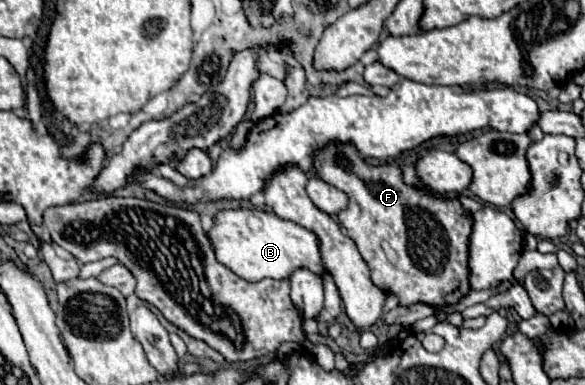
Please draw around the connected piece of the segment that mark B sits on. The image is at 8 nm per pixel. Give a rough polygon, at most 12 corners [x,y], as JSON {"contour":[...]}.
{"contour":[[262,209],[218,211],[216,259],[246,281],[322,273],[312,231]]}

